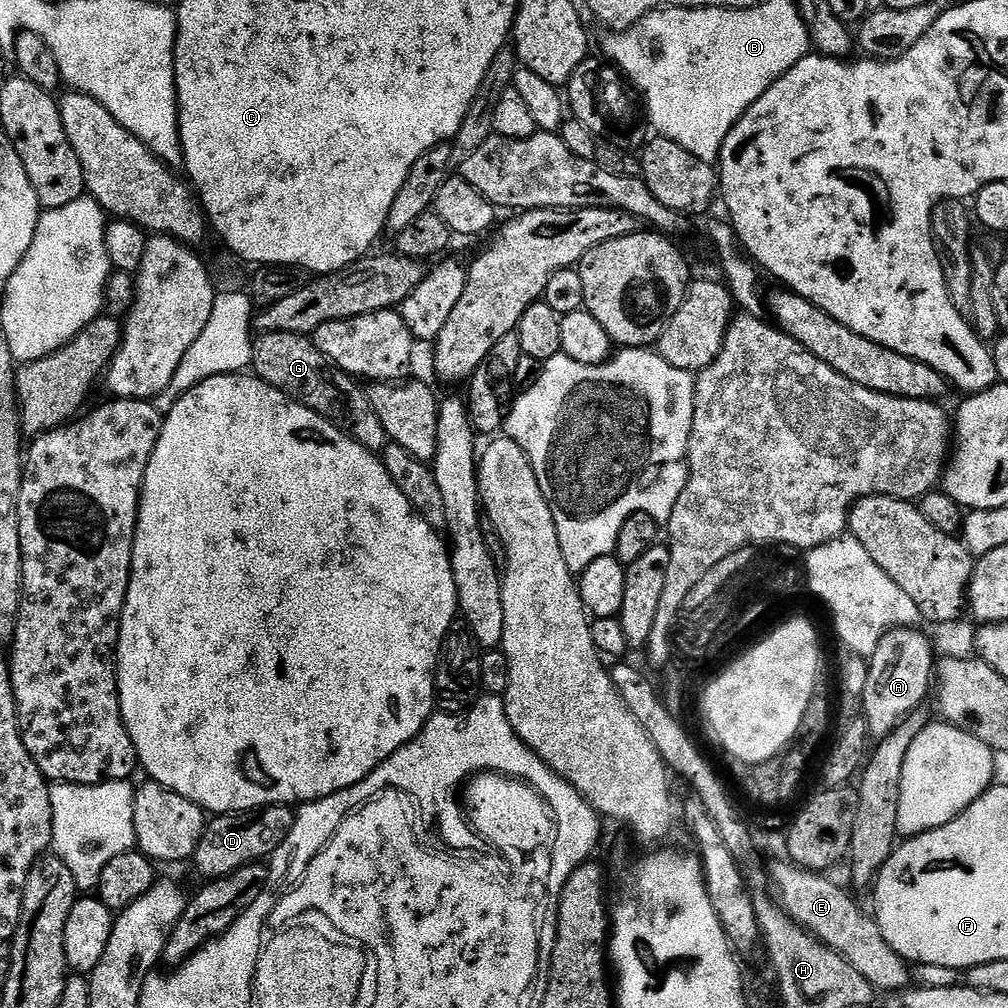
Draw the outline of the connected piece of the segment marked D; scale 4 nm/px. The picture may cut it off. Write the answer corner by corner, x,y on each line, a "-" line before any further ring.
277,806
261,808
254,812
237,812
235,814
220,814
207,821
202,842
198,842
198,850
194,857
194,865
209,881
222,880
235,874
239,868
248,864
258,864
267,861
267,856
275,857
286,837
291,833
294,823
294,812
291,807

